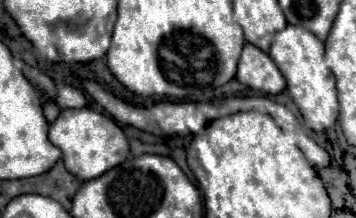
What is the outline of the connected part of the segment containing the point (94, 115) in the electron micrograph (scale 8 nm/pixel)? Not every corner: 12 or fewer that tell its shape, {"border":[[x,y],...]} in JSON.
{"border":[[92,108],[62,110],[48,138],[68,172],[92,180],[130,152]]}

